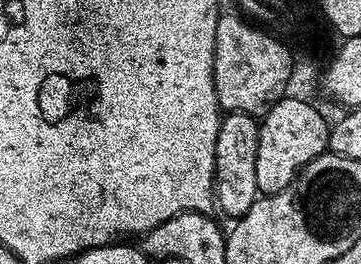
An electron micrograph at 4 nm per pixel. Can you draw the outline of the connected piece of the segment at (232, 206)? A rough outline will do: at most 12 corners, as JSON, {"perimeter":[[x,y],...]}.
{"perimeter":[[227,113],[215,148],[215,201],[231,219],[253,207],[260,122]]}

